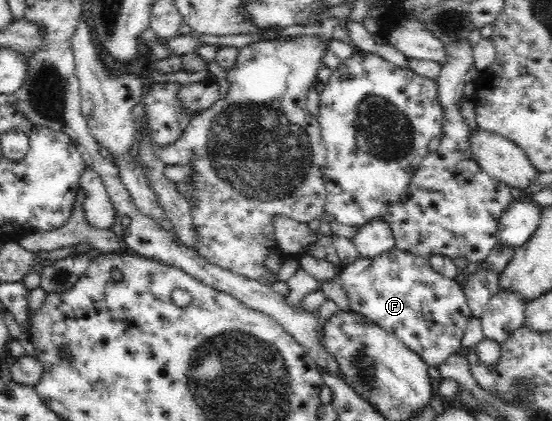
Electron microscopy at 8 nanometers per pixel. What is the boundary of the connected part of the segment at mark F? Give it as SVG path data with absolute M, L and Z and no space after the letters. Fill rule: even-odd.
M397 248L387 249L373 257L359 256L353 263L342 268L339 282L348 295L351 312L362 315L383 331L395 335L405 347L421 356L427 365L441 365L462 348L465 329L472 318L462 284L437 273L426 258Z

